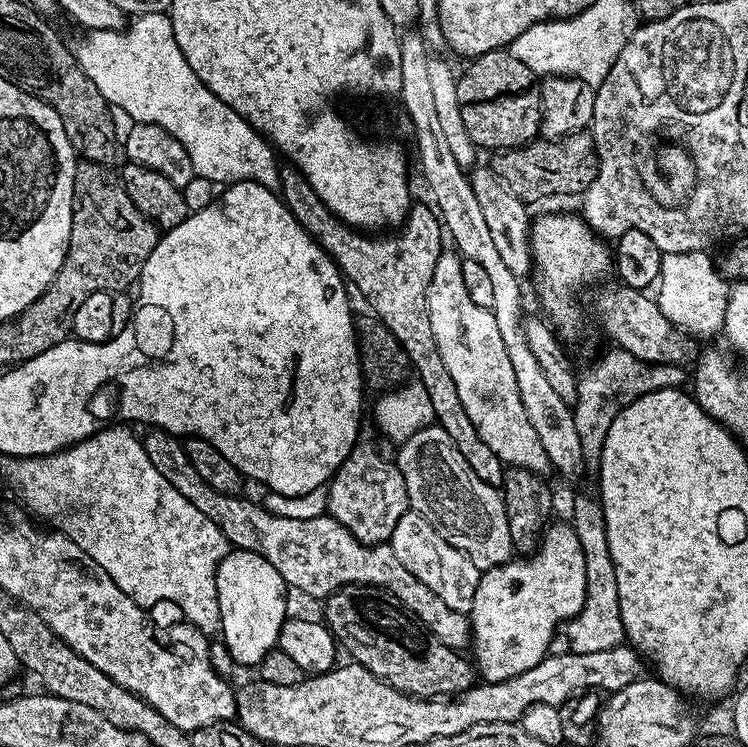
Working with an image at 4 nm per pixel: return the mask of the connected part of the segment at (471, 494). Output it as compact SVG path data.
M438 426L423 428L409 440L403 441L399 448L400 453L394 456L394 461L405 479L406 494L409 495L411 507L418 514L426 517L434 526L434 530L438 530L438 534L442 534L442 538L446 538L446 542L450 542L450 546L462 550L462 554L466 554L466 558L470 558L470 562L474 562L474 566L478 566L482 570L499 564L507 564L509 560L513 559L514 549L510 538L510 522L506 522L503 496L493 485L482 482L482 478L478 478L478 474L474 474L474 470L470 470L466 458L462 458L458 446L454 446L454 438L450 438L450 434L446 434L446 430L442 430Z

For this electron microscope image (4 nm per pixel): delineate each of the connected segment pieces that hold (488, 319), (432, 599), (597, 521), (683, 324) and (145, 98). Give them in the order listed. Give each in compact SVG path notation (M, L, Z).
M441 254L438 258L428 287L430 330L434 330L438 354L442 354L442 362L450 378L454 378L454 386L458 386L458 398L462 398L462 406L466 414L470 414L478 438L498 454L505 466L547 473L550 465L546 450L542 450L542 442L538 442L538 434L534 434L534 426L530 426L530 418L526 418L526 406L522 406L518 382L514 382L514 366L510 366L498 322L491 308L478 306L467 294L461 257L448 255Z
M150 430L146 434L142 443L150 462L158 466L158 474L162 474L162 478L166 478L166 482L170 482L170 486L182 494L182 498L187 498L197 510L202 510L202 514L206 514L206 518L210 518L210 522L214 522L214 526L226 534L233 549L252 551L266 558L285 579L289 589L297 588L308 596L327 598L350 584L383 588L398 598L398 602L423 624L430 635L438 638L442 646L457 650L469 647L472 639L469 613L446 606L446 602L442 602L442 598L438 598L438 594L434 594L426 582L418 582L418 578L414 578L414 574L410 574L410 570L406 570L406 566L402 566L395 556L391 543L367 546L329 514L318 518L282 518L267 512L263 503L244 500L243 495L222 494L222 490L214 490L214 486L209 486L198 470L190 466L190 458L186 458L186 450L177 437L159 430Z
M580 496L572 504L570 523L582 542L582 554L586 558L586 598L582 610L566 625L568 647L578 654L598 654L602 650L619 648L625 643L624 627L618 606L618 578L614 574L614 558L610 558L610 546L606 538L604 510L595 499Z
M707 251L663 253L660 258L660 279L656 301L667 320L689 335L708 338L719 335L724 327L726 306L729 304L729 281L717 269Z
M144 12L135 15L131 22L118 31L94 31L84 34L79 46L75 47L76 59L83 72L98 87L108 104L117 111L128 114L133 123L157 124L162 126L190 154L196 175L212 180L216 186L236 184L239 180L258 182L262 186L276 190L280 187L281 165L271 144L256 129L249 126L226 102L222 102L190 70L178 42L174 38L172 17L168 12Z

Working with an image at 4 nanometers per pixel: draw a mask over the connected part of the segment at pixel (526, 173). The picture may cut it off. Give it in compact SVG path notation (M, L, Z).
M585 130L568 136L565 140L537 138L520 148L497 151L490 167L497 180L508 187L520 200L544 200L547 196L579 197L588 189L600 169L591 131Z

